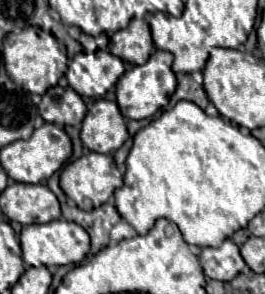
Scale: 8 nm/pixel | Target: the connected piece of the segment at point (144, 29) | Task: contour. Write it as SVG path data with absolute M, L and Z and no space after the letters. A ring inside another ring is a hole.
M134 17L128 27L116 31L114 43L110 37L110 51L130 65L142 65L144 61L148 61L152 47L154 43L149 24L142 17Z

